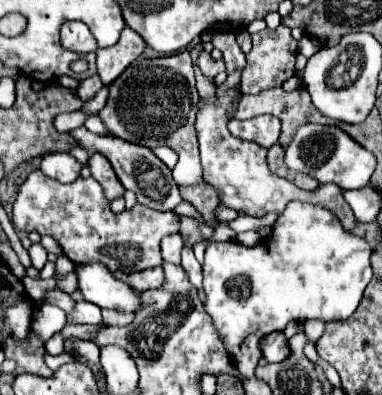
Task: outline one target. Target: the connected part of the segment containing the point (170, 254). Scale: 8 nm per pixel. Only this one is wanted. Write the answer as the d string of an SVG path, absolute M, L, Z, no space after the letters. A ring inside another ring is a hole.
M171 234L161 240L161 252L165 262L179 264L181 262L181 248L183 248L183 238L181 234Z

